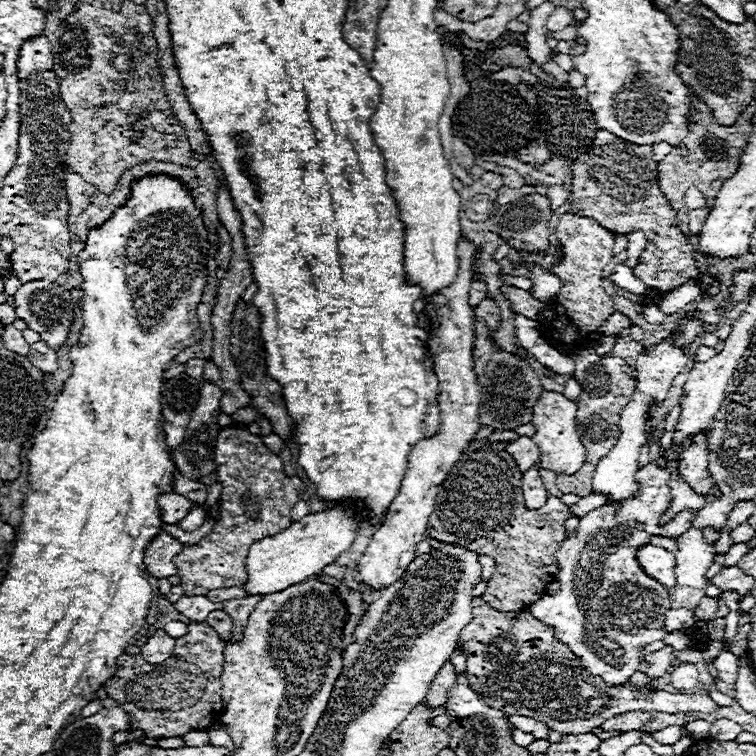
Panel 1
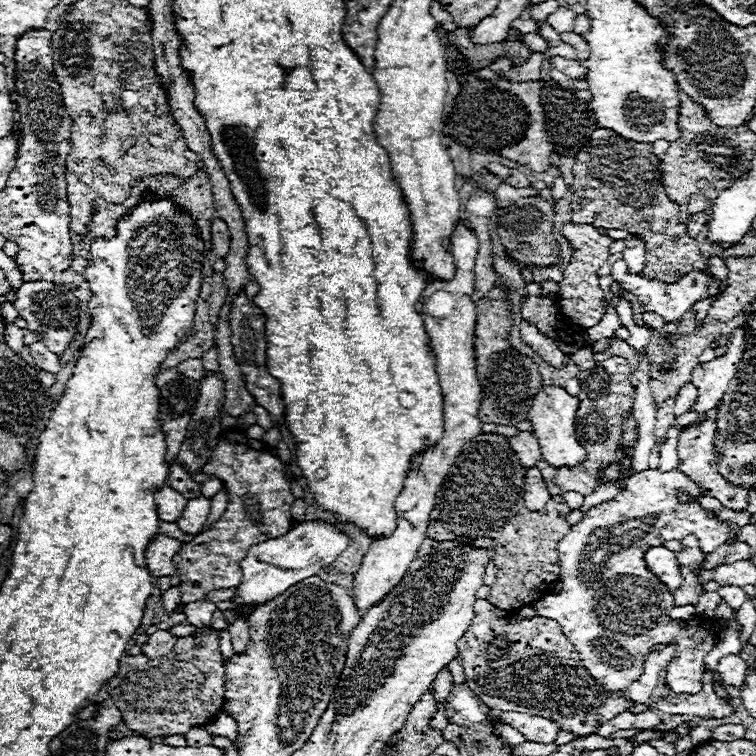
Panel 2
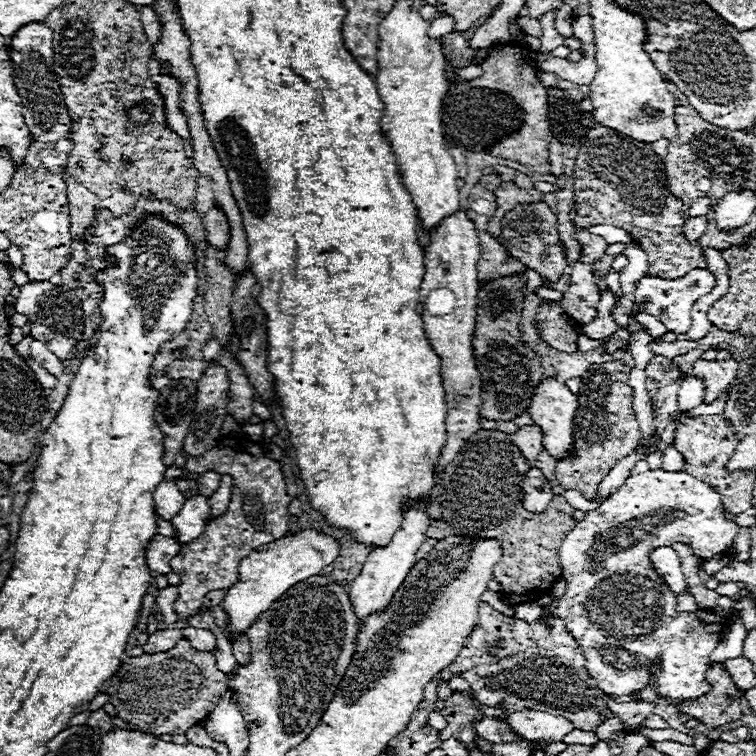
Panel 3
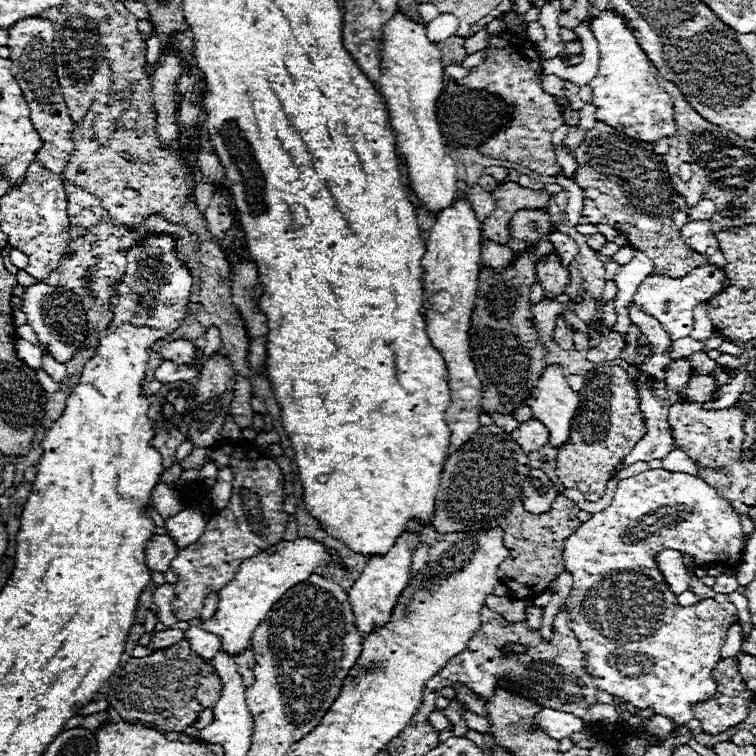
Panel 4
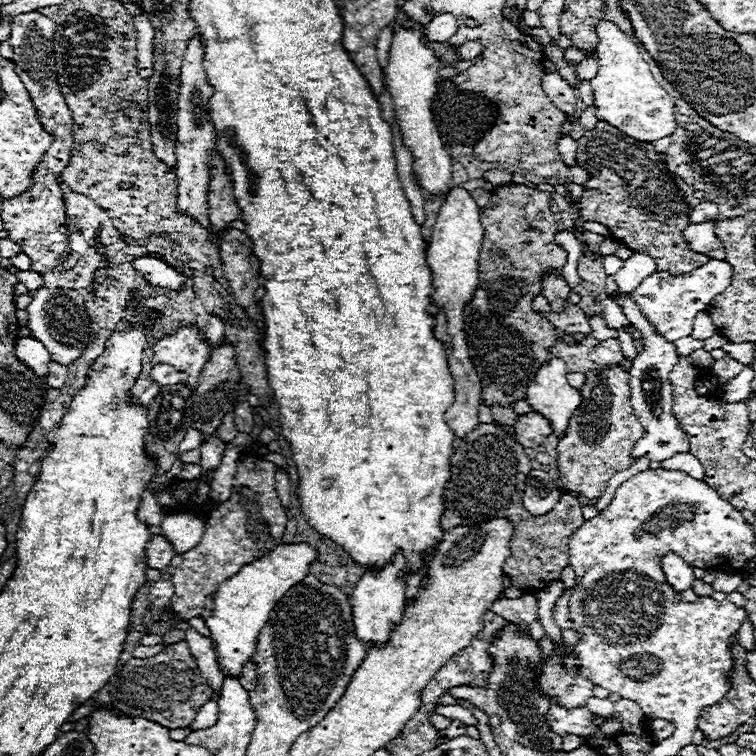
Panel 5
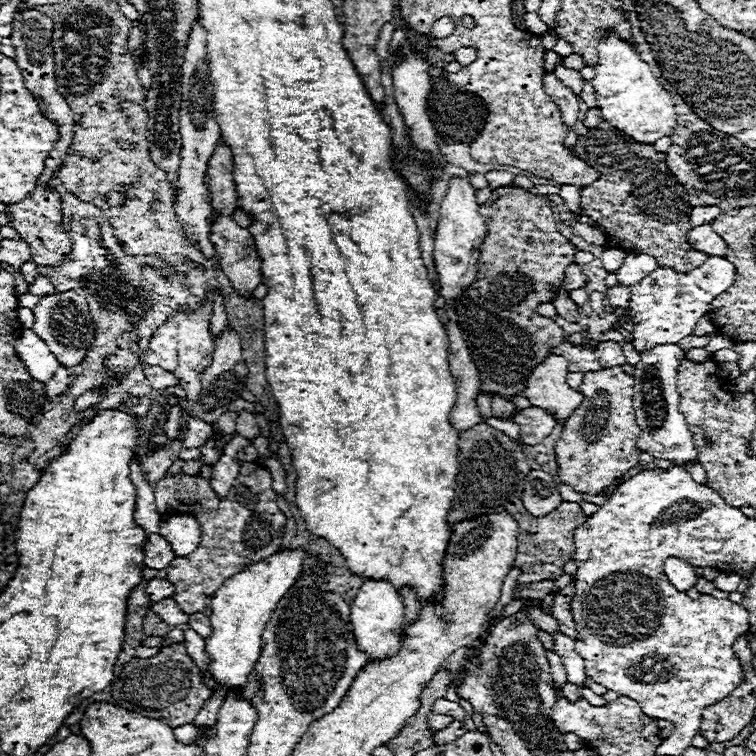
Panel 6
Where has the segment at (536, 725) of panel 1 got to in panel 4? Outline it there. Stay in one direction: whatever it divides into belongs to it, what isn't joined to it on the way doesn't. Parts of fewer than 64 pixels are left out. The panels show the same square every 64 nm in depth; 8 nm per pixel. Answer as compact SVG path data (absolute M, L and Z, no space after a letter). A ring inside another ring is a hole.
M550 708L538 712L534 716L534 722L540 726L542 732L552 736L554 740L562 740L568 738L572 732L586 730L586 724L582 724L576 716L560 710L550 710Z

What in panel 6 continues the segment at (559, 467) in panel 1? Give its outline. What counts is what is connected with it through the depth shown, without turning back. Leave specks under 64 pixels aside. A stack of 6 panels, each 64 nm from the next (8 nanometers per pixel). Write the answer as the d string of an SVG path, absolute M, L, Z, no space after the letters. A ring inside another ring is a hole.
M548 356L544 364L538 364L528 378L526 390L522 392L524 398L530 400L532 406L538 406L552 414L560 424L566 422L570 412L580 406L582 394L568 386L566 382L568 362L562 356Z

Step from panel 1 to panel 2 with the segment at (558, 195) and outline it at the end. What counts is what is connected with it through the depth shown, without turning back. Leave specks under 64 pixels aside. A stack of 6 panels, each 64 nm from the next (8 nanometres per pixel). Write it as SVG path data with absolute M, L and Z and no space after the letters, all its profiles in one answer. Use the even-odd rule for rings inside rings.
M556 178L556 182L552 184L552 198L554 198L554 204L558 204L564 196L566 196L566 192L568 192L568 186L566 186L566 182L564 182L564 178Z

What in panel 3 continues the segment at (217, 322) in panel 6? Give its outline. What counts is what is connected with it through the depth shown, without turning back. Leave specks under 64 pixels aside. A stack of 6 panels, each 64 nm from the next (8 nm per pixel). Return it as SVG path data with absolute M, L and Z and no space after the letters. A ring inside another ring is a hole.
M216 338L208 340L208 342L206 342L206 346L202 348L202 356L204 356L204 360L206 360L206 362L218 362L220 352L222 352L222 346L220 346L220 342L218 342Z

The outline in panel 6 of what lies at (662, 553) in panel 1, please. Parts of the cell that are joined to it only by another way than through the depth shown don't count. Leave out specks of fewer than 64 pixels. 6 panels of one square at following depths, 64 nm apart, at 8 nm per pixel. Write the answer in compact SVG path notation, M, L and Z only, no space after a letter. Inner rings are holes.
M674 556L664 560L664 572L666 572L668 580L674 584L674 588L680 592L690 590L698 580L698 576L694 574L694 568L688 562L678 560Z

